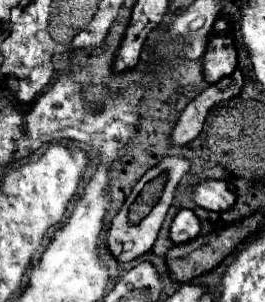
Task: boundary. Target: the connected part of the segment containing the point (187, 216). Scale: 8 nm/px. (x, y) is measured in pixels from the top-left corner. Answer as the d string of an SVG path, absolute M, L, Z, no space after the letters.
M180 210L170 226L170 240L174 244L190 242L200 232L200 222L192 210Z

